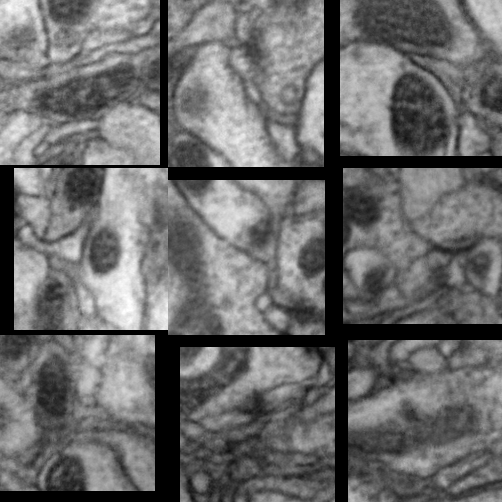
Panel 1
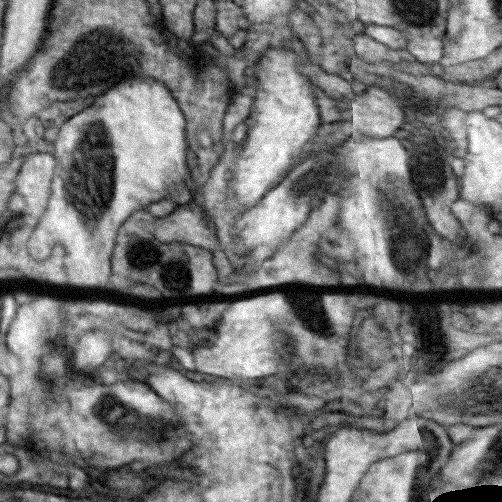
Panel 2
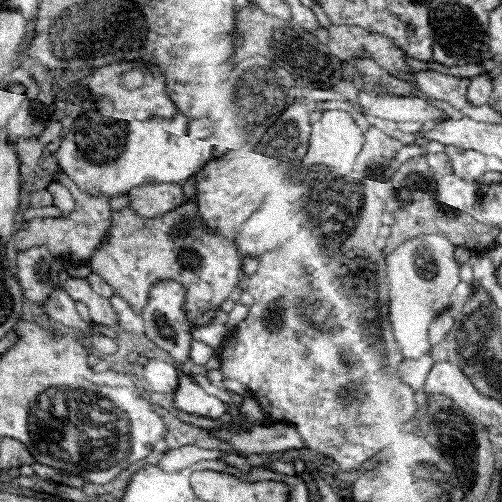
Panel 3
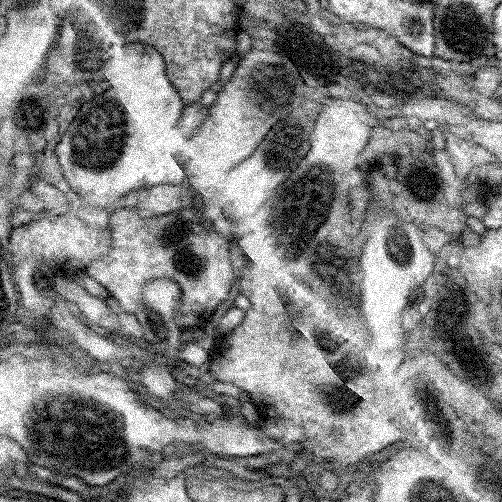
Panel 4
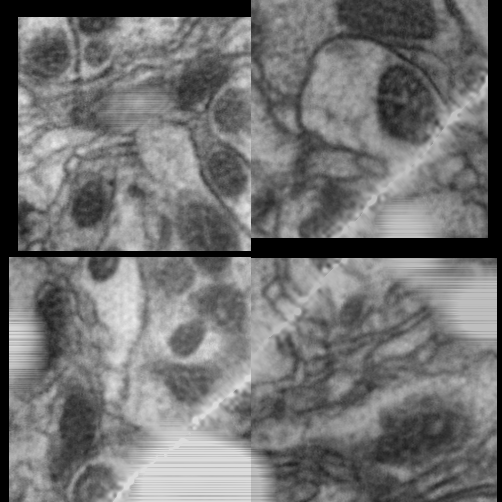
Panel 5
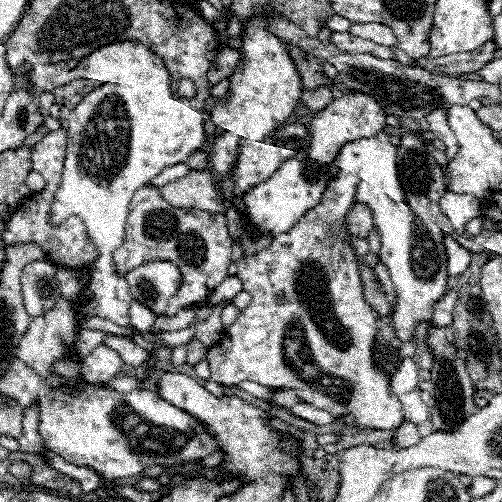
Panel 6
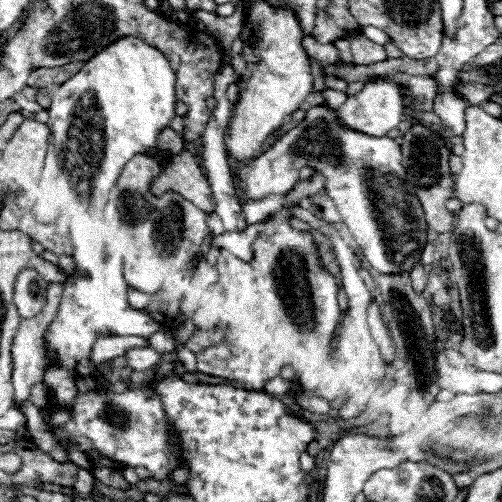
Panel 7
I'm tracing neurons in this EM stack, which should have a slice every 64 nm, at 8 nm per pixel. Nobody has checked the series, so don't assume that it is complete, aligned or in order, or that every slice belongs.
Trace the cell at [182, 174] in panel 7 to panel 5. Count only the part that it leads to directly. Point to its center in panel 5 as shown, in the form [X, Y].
[340, 165]

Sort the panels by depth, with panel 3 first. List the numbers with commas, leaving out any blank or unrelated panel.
3, 4, 5, 1, 6, 2, 7

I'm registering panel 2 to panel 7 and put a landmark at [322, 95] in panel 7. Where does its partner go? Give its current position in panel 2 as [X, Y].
[330, 126]

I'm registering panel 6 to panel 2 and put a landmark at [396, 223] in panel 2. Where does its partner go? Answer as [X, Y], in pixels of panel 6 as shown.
[414, 233]

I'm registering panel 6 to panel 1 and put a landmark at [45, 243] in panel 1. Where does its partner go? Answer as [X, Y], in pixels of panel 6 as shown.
[485, 255]

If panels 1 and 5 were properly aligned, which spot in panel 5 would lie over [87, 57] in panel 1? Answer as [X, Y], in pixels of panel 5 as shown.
[117, 71]

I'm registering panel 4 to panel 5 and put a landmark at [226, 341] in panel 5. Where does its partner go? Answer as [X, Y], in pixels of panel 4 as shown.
[302, 356]

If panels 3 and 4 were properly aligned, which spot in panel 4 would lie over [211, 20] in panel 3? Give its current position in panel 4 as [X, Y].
[219, 16]

